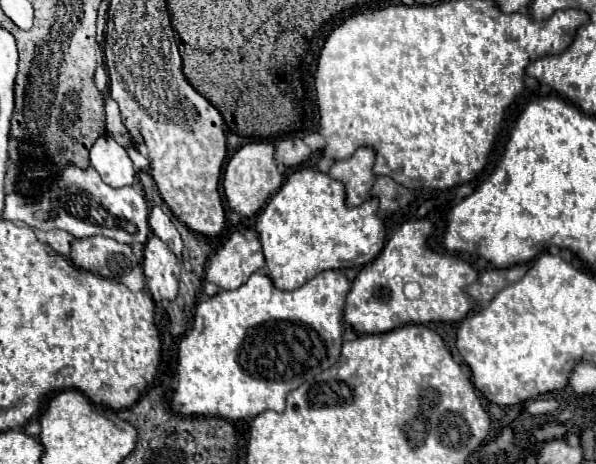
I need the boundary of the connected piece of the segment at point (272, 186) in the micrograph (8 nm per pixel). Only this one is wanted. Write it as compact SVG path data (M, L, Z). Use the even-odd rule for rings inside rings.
M259 140L259 142L247 142L243 144L227 162L225 172L223 172L223 192L225 192L225 200L227 206L231 210L235 210L237 214L249 218L253 214L257 214L265 200L279 190L279 186L283 184L283 176L277 170L275 158L273 158L273 144L269 140Z

